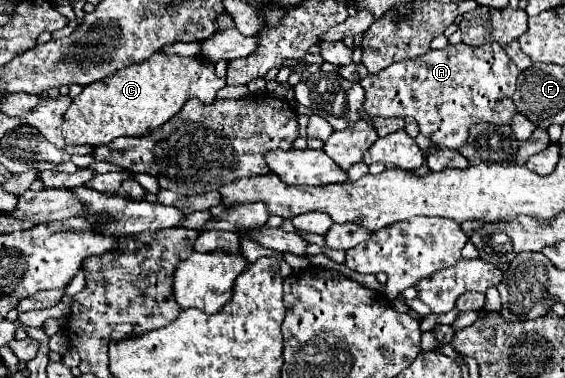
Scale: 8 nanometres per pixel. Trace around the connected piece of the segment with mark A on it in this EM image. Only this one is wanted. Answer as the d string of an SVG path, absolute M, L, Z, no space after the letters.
M457 43L421 57L395 61L385 71L361 79L361 87L365 89L363 111L371 117L409 115L419 123L419 131L435 145L459 149L467 145L471 125L511 125L517 113L511 101L517 75L517 65L499 43L485 43L481 47Z

